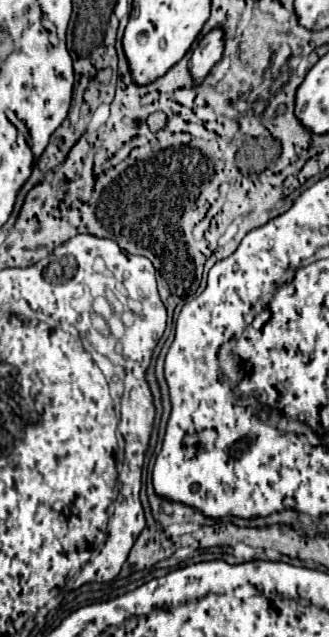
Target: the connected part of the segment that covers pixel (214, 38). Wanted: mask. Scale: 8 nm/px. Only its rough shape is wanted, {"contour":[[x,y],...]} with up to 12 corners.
{"contour":[[213,29],[191,53],[193,87],[223,55],[223,31]]}

